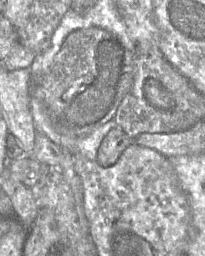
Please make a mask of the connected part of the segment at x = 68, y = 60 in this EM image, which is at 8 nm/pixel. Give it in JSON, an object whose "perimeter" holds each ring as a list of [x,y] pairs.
{"perimeter":[[[88,27],[71,32],[43,82],[32,87],[54,130],[67,137],[85,138],[111,120],[132,86],[134,57],[134,50],[105,29]]]}

